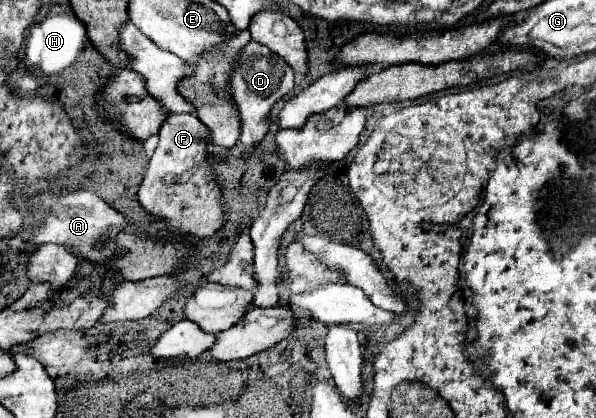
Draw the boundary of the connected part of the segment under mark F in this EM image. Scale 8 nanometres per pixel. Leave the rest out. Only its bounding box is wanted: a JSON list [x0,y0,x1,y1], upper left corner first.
[139,115,227,239]

